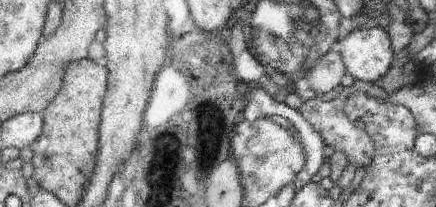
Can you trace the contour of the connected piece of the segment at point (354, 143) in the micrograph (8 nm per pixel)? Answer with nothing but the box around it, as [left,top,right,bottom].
[297,95,375,168]

